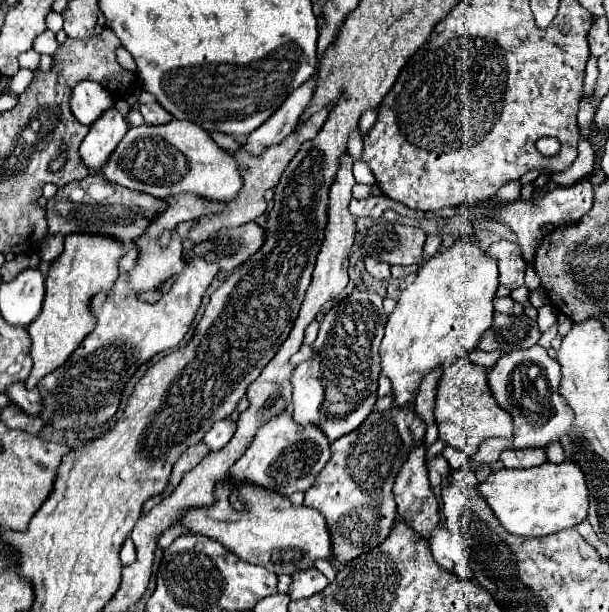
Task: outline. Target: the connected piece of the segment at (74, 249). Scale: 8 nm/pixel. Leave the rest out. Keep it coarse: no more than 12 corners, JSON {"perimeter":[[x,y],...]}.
{"perimeter":[[65,236],[43,310],[27,332],[25,388],[93,332],[91,300],[111,292],[131,244]]}

